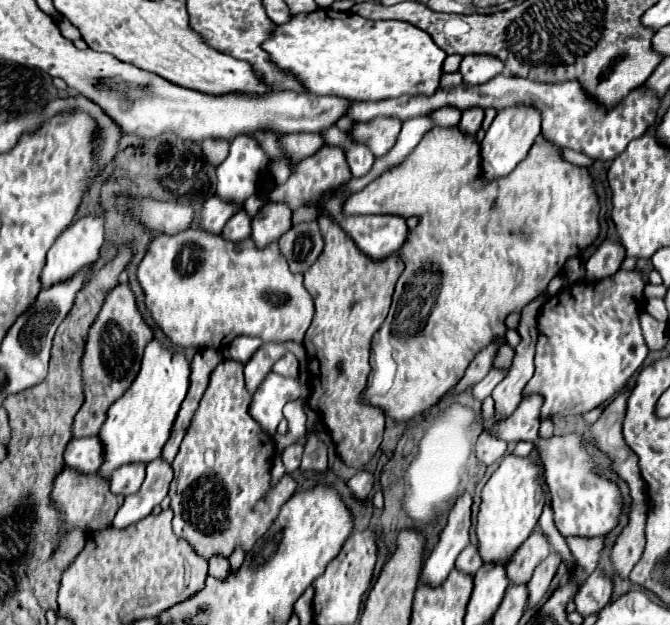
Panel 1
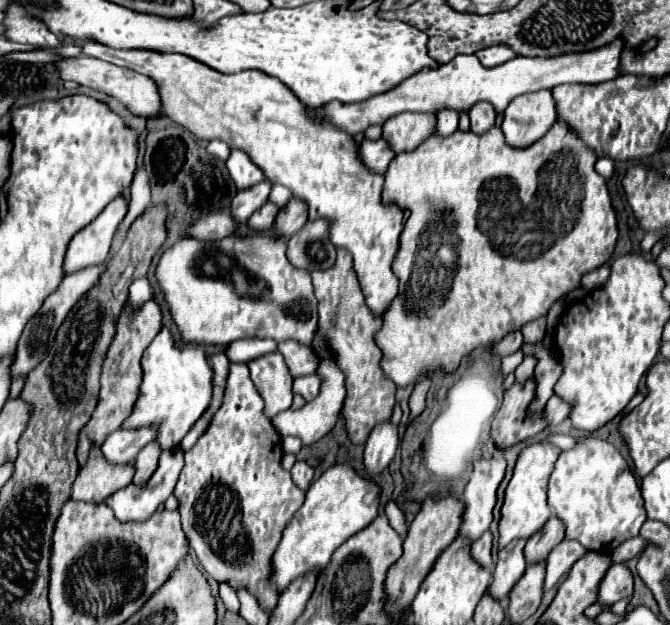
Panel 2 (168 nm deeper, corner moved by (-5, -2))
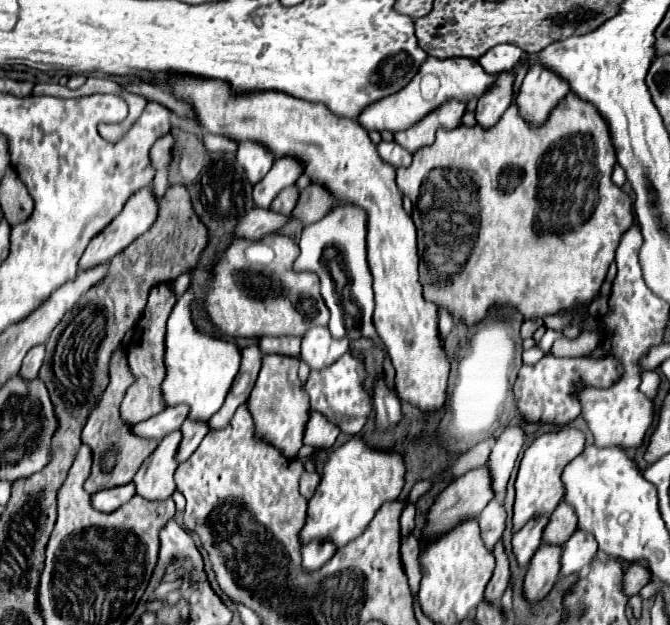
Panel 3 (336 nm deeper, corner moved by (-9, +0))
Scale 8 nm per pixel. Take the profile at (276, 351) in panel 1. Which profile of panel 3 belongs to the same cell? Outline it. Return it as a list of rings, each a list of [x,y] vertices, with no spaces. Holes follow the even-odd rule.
[[[265,354],[259,378],[247,402],[247,408],[255,422],[257,440],[281,450],[281,454],[287,458],[295,458],[299,448],[303,446],[303,432],[309,418],[309,396],[299,382],[297,370],[297,358],[283,354]]]

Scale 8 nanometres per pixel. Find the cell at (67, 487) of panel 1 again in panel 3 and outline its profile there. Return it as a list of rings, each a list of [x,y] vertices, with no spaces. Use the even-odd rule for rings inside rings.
[[[121,344],[117,348],[117,354],[113,352],[113,358],[111,358],[111,382],[109,386],[105,388],[105,392],[101,394],[101,400],[97,402],[97,406],[91,410],[89,414],[89,420],[81,432],[81,442],[87,444],[93,452],[93,466],[91,466],[91,474],[85,482],[85,490],[89,494],[95,494],[99,490],[105,490],[105,488],[115,488],[115,486],[123,486],[123,484],[129,484],[135,476],[135,472],[139,470],[139,466],[143,464],[143,460],[157,448],[157,440],[145,440],[137,434],[131,432],[131,426],[125,424],[121,420],[121,414],[119,414],[119,406],[121,406],[121,400],[125,398],[125,392],[127,388],[133,384],[135,376],[129,368],[129,362],[125,358],[125,346]]]

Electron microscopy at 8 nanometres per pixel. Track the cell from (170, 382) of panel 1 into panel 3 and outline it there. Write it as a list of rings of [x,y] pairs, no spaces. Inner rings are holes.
[[[195,290],[187,292],[177,300],[173,312],[167,320],[167,338],[165,338],[165,364],[167,376],[163,380],[163,398],[167,406],[189,404],[191,414],[197,420],[209,420],[225,402],[225,396],[233,384],[233,378],[239,372],[241,350],[233,342],[217,340],[209,332],[197,328],[191,318],[191,302],[195,300]]]

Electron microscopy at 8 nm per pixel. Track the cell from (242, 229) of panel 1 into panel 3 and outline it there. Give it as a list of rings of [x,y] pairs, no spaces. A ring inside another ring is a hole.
[[[289,186],[285,188],[271,204],[271,210],[279,212],[279,214],[285,214],[285,216],[291,216],[295,204],[297,204],[297,198],[299,198],[299,190],[295,186]]]

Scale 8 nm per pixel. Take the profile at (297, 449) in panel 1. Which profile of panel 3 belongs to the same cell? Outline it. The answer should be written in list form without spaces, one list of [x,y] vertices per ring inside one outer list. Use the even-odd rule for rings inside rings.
[[[305,472],[305,474],[301,476],[301,494],[303,494],[307,500],[311,500],[311,496],[315,494],[315,490],[317,490],[317,486],[319,486],[319,480],[321,480],[321,476],[319,476],[317,472],[313,472],[313,474]]]

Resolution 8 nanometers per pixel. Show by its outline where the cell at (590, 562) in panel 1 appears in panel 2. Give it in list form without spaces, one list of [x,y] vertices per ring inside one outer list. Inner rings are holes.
[[[637,536],[637,538],[629,538],[629,540],[625,540],[623,544],[619,544],[619,546],[611,552],[611,562],[613,562],[613,564],[625,562],[625,560],[633,558],[635,554],[639,554],[643,548],[645,548],[645,540],[641,540],[639,536]]]

